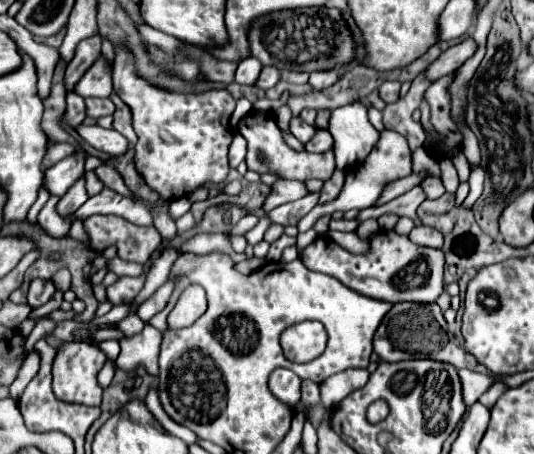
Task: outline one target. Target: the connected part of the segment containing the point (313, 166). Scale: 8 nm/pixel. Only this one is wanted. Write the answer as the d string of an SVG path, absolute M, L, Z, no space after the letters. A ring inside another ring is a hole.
M252 110L248 116L242 118L242 122L238 124L238 130L242 132L242 136L248 140L248 154L246 154L246 162L248 162L248 170L254 170L258 174L276 174L280 178L286 180L308 180L308 178L318 178L318 180L328 180L336 168L334 164L334 152L322 152L322 154L310 154L310 152L296 152L292 150L284 138L282 132L274 120L274 116L270 116L268 112L258 112Z

